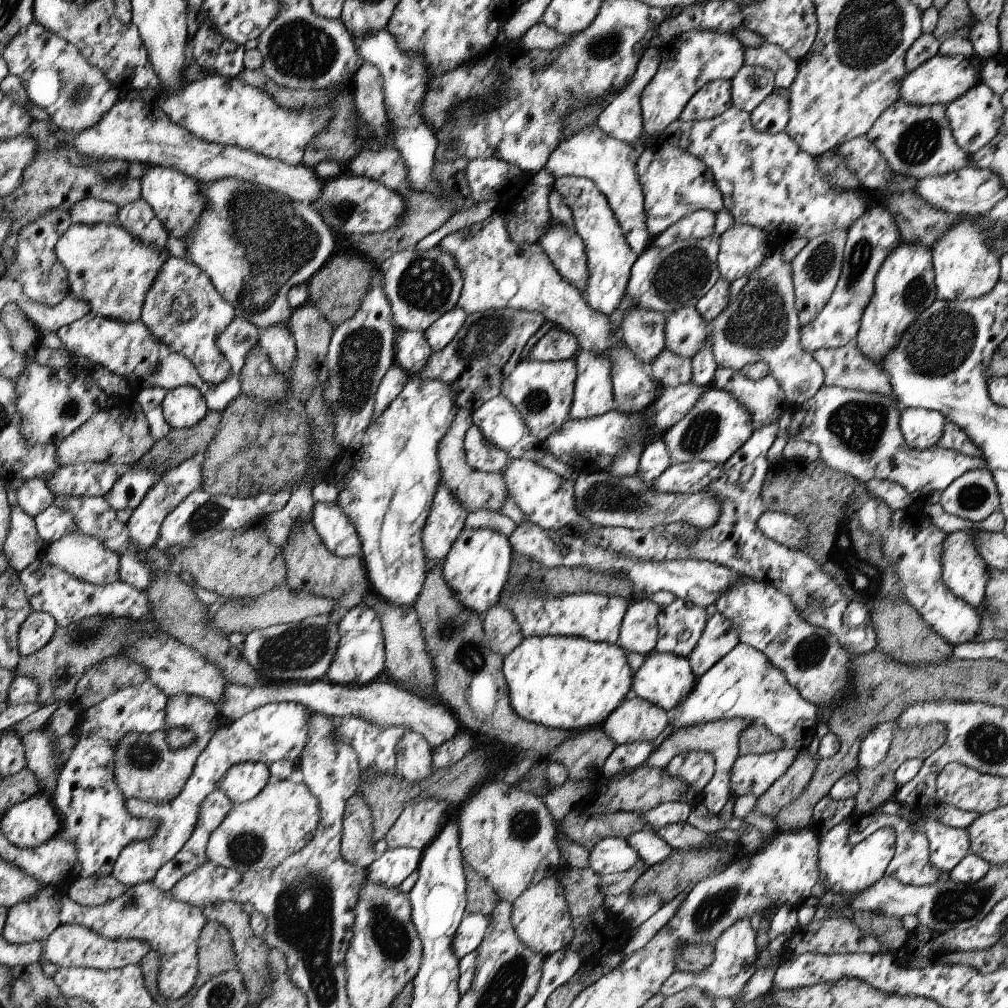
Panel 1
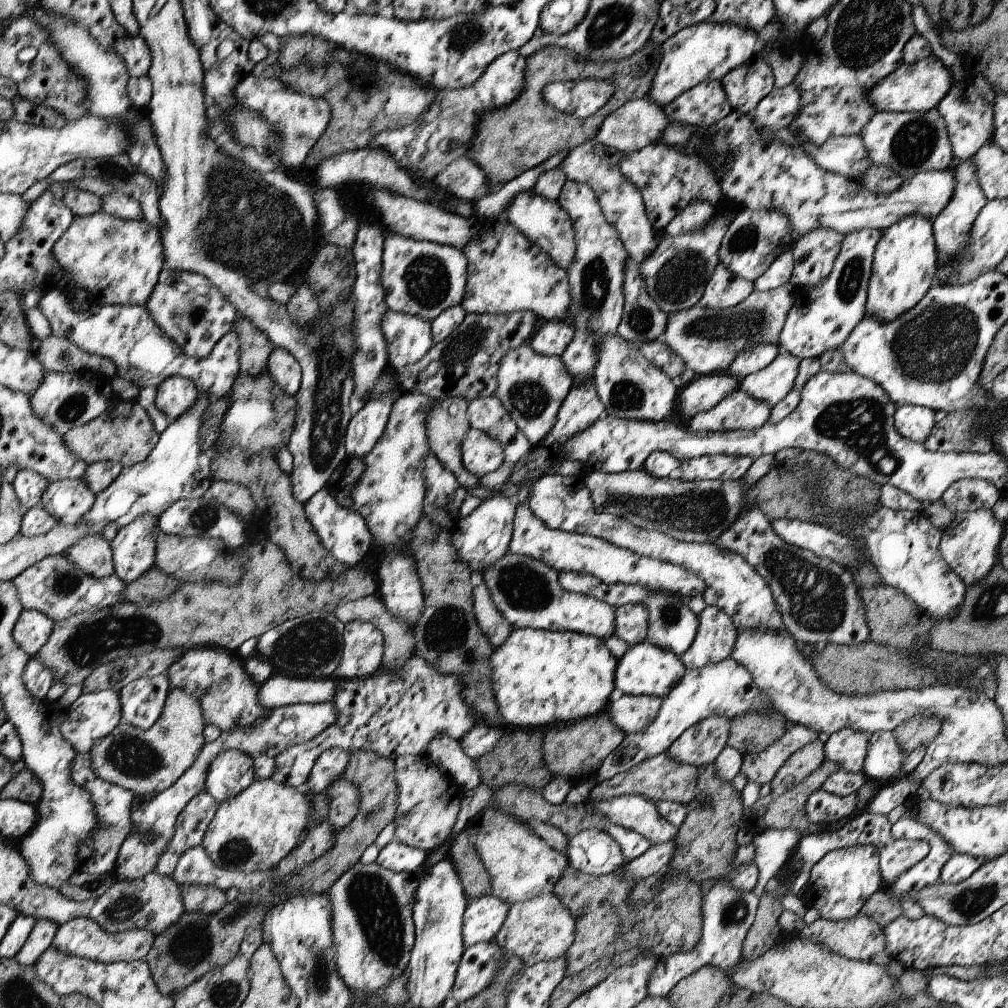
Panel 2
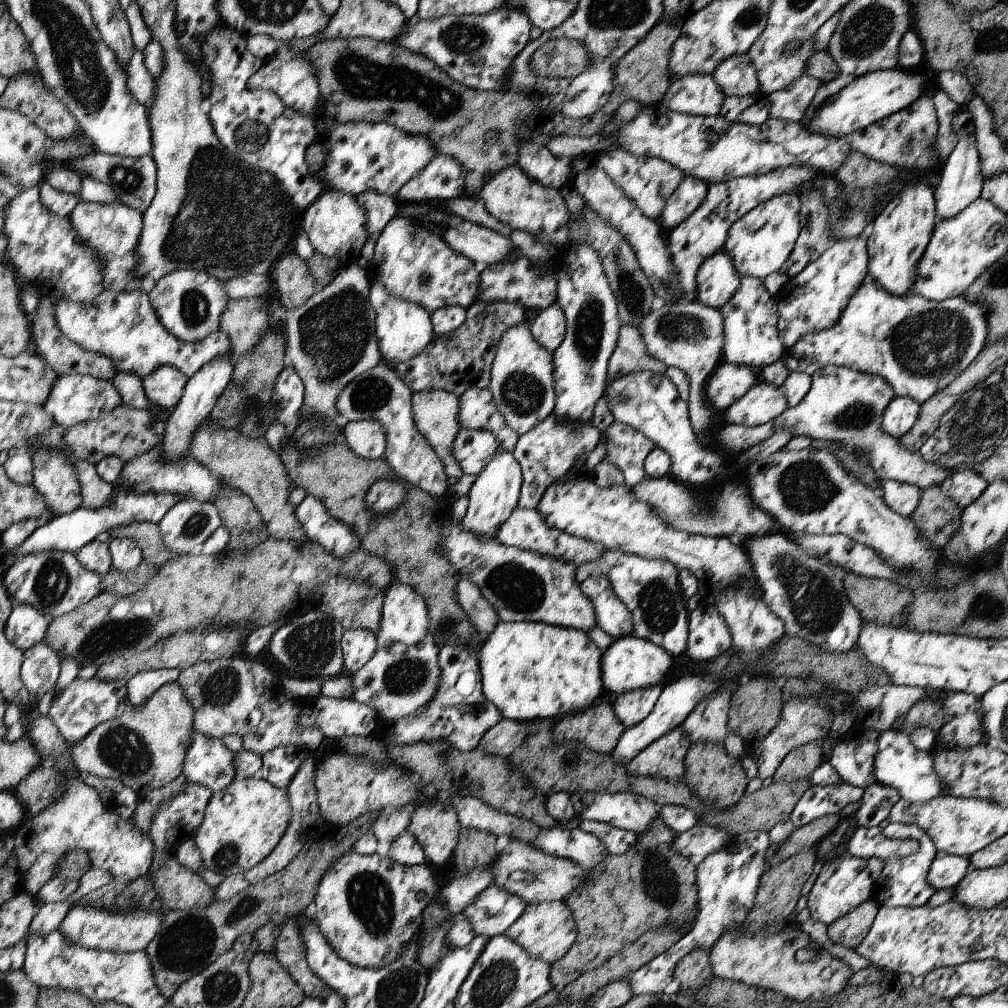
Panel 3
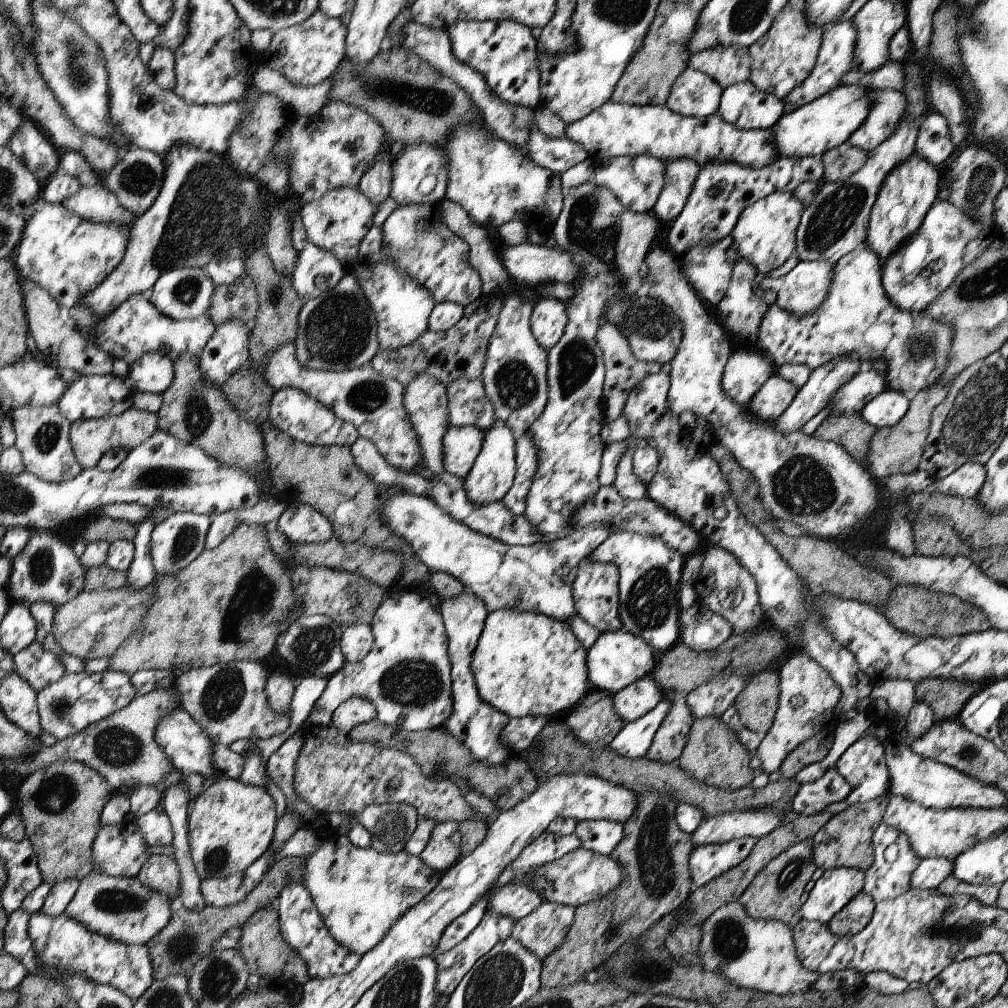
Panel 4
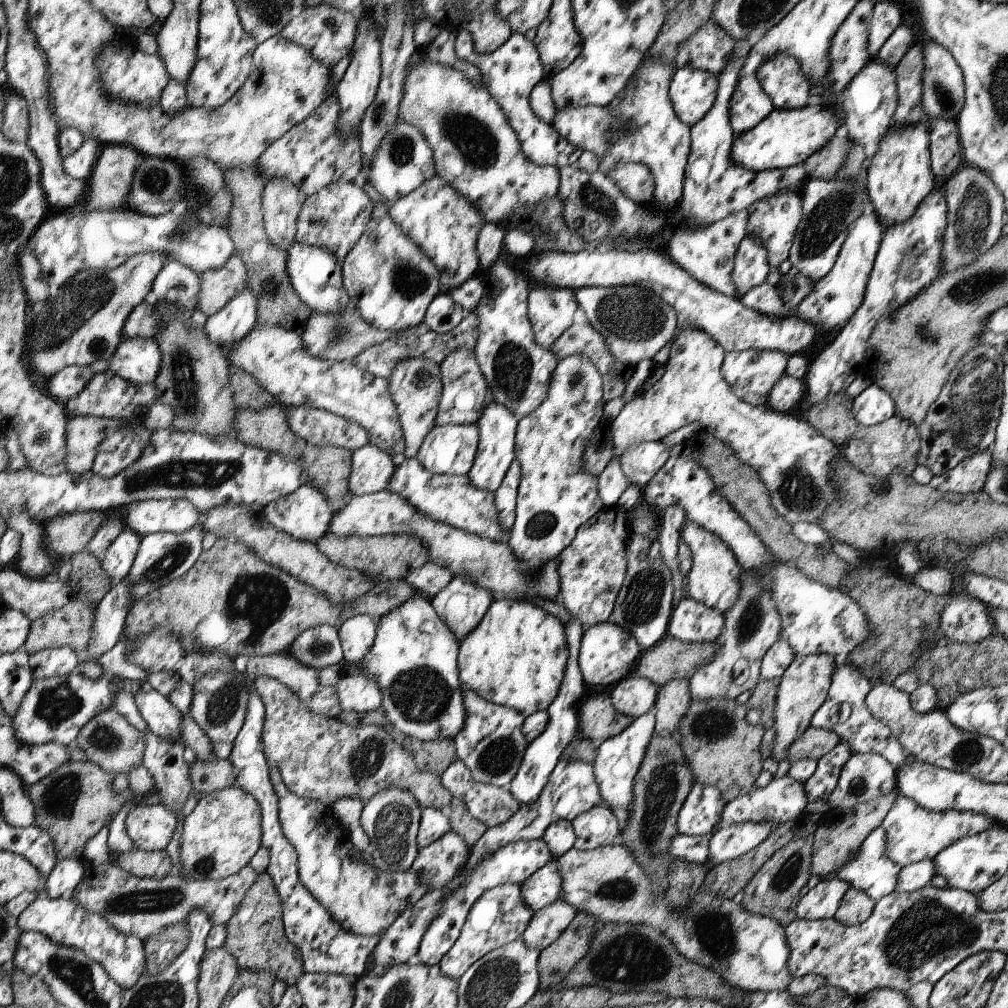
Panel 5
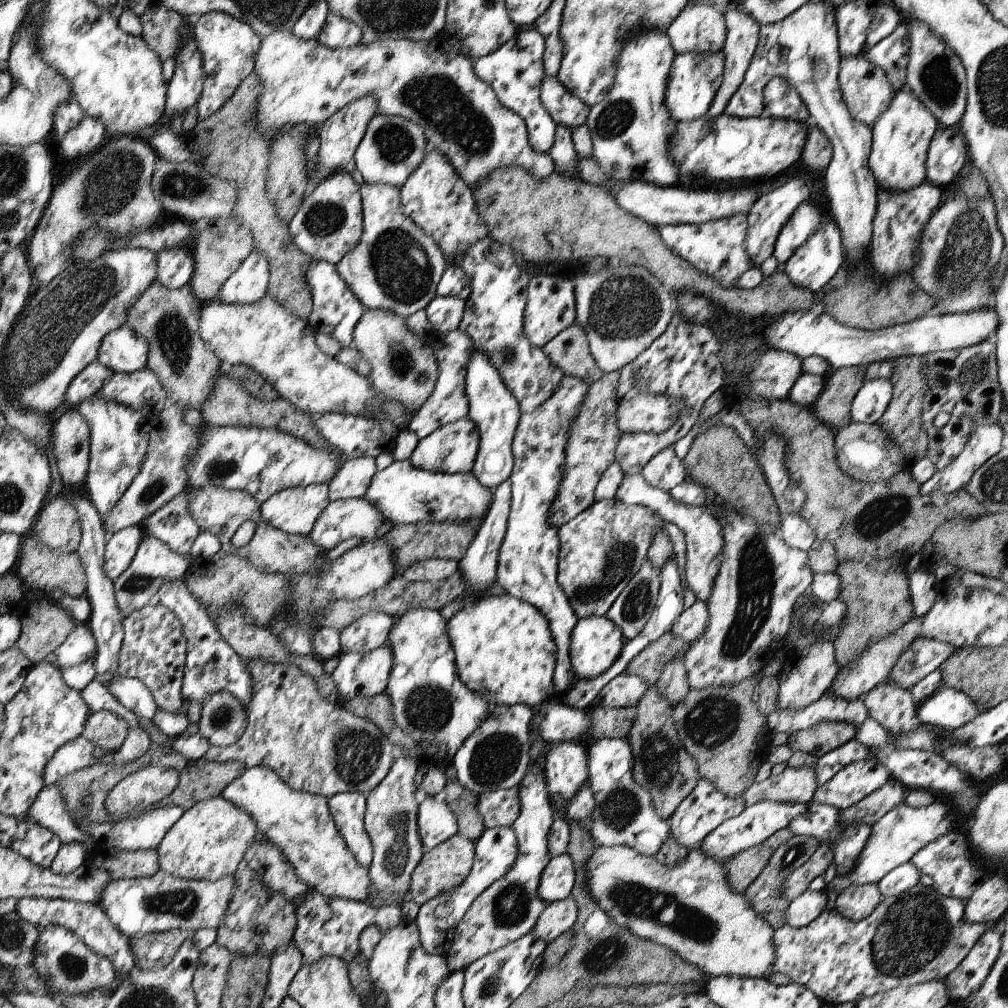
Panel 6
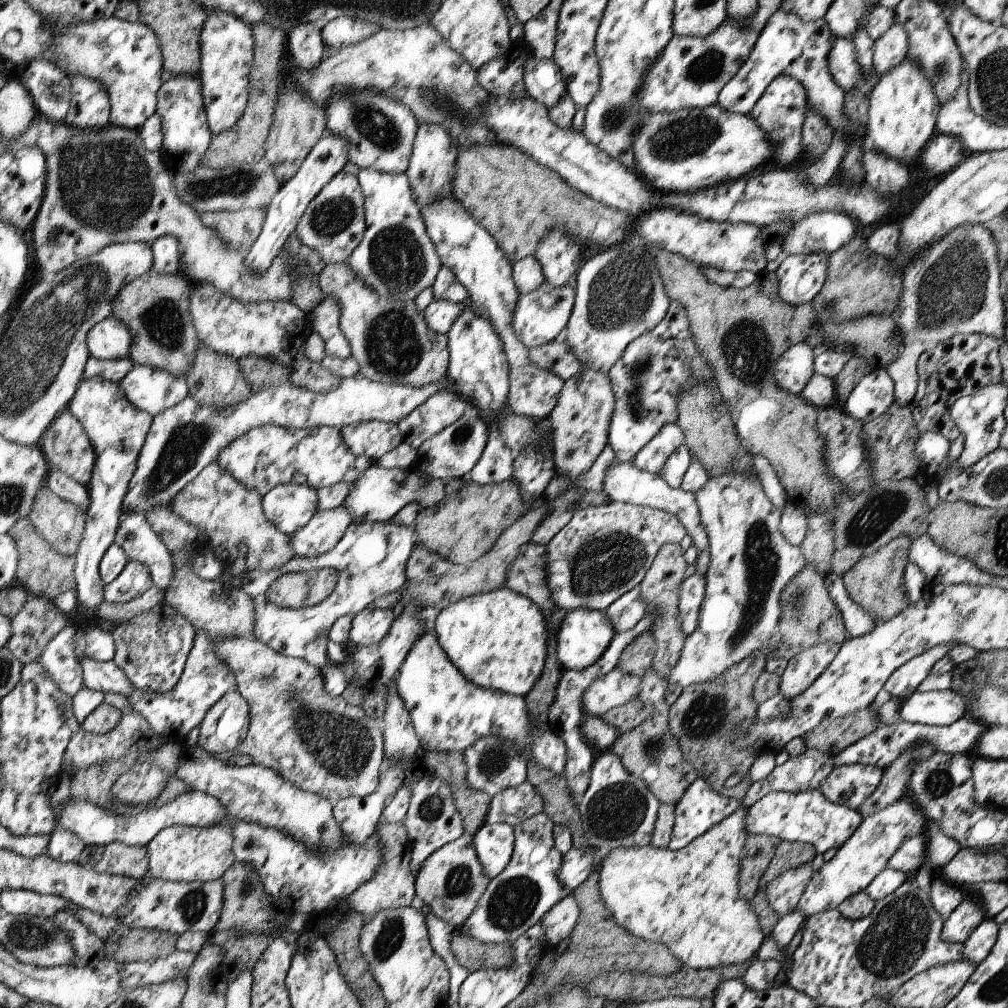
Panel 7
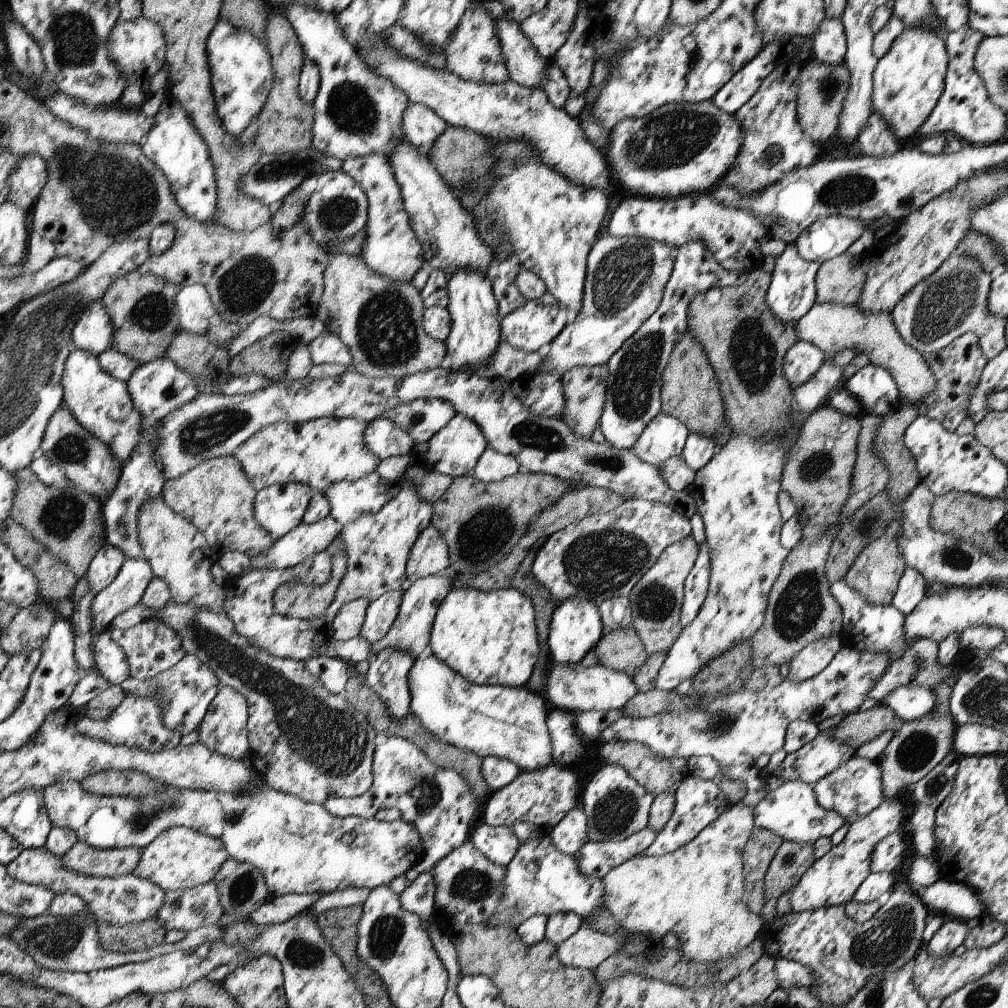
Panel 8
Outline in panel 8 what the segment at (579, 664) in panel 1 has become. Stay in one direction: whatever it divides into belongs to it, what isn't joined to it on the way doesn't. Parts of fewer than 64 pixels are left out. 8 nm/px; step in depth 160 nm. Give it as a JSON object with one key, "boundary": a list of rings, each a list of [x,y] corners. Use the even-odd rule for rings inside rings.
{"boundary":[[[454,587],[437,610],[429,640],[432,656],[441,659],[454,672],[477,685],[504,685],[514,688],[526,686],[539,659],[540,647],[535,606],[530,597],[514,587],[497,591],[477,591]]]}

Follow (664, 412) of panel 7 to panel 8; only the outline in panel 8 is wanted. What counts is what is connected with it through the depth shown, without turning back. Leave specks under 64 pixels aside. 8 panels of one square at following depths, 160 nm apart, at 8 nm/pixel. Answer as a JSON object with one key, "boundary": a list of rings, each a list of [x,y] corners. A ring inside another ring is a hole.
{"boundary":[[[698,240],[683,244],[673,264],[671,277],[663,292],[662,302],[658,310],[650,315],[650,318],[616,351],[616,354],[607,362],[609,379],[605,394],[605,407],[600,419],[599,429],[603,432],[605,440],[614,448],[632,449],[648,423],[661,411],[661,386],[662,373],[668,366],[673,348],[687,332],[688,307],[693,296],[710,289],[738,285],[740,281],[749,278],[749,272],[729,271],[723,269],[716,262],[714,255]]]}

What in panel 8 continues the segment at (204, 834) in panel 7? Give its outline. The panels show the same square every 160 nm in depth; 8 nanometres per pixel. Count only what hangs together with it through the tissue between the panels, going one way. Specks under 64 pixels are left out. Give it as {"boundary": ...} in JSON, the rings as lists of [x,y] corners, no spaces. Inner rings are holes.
{"boundary":[[[170,827],[141,849],[141,862],[134,873],[150,879],[165,891],[193,889],[212,881],[229,857],[220,838],[188,827]]]}

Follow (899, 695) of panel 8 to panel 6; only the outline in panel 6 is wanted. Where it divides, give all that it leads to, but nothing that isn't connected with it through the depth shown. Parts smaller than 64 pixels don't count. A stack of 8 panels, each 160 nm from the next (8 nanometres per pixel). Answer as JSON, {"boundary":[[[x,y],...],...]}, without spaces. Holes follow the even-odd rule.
{"boundary":[[[939,688],[919,704],[917,715],[924,725],[955,731],[984,713],[977,701],[964,691]]]}

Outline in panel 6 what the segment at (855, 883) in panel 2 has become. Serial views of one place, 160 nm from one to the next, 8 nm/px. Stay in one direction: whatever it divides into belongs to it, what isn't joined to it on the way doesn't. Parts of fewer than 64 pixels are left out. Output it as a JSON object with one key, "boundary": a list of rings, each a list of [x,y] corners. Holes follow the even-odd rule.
{"boundary":[[[824,888],[817,891],[806,889],[788,905],[786,923],[793,927],[805,927],[825,911],[826,904],[828,894]]]}

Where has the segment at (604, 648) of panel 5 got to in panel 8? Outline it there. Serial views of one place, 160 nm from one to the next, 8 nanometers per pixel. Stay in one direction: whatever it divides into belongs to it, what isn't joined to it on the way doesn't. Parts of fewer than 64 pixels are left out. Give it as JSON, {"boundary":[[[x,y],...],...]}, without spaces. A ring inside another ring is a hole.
{"boundary":[[[574,597],[558,603],[552,615],[548,642],[550,658],[556,664],[576,664],[595,649],[604,636],[603,622],[599,607],[592,600]]]}

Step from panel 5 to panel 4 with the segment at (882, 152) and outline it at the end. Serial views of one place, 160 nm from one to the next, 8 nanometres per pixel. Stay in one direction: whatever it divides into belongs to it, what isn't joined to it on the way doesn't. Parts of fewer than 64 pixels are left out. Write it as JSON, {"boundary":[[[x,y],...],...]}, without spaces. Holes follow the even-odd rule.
{"boundary":[[[912,152],[906,162],[894,166],[886,172],[886,180],[882,180],[882,188],[876,196],[876,202],[870,212],[870,221],[865,243],[874,250],[880,261],[886,260],[890,254],[908,240],[910,236],[922,226],[924,216],[928,214],[930,206],[934,204],[941,188],[943,170],[934,167],[926,158]]]}

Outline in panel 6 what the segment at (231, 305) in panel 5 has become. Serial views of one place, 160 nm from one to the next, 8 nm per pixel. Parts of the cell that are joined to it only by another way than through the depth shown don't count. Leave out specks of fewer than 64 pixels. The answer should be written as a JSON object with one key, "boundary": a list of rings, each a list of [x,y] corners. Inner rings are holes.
{"boundary":[[[253,250],[250,256],[225,280],[219,290],[222,303],[251,305],[267,294],[269,283],[269,264],[263,254]]]}

